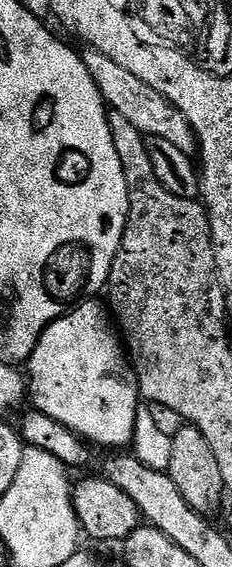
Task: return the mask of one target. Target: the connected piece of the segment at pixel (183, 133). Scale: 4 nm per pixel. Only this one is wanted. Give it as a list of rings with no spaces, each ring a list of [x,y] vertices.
[[[89,48],[84,51],[83,57],[87,72],[91,72],[91,80],[95,80],[109,110],[119,112],[119,116],[139,128],[141,134],[149,138],[167,140],[173,147],[179,148],[179,152],[192,155],[197,150],[197,137],[193,134],[191,124],[167,99],[159,96],[159,92],[143,84],[139,76],[131,76],[127,68],[119,68],[119,64],[115,64],[115,60],[111,60],[109,56],[103,56],[103,52]]]

